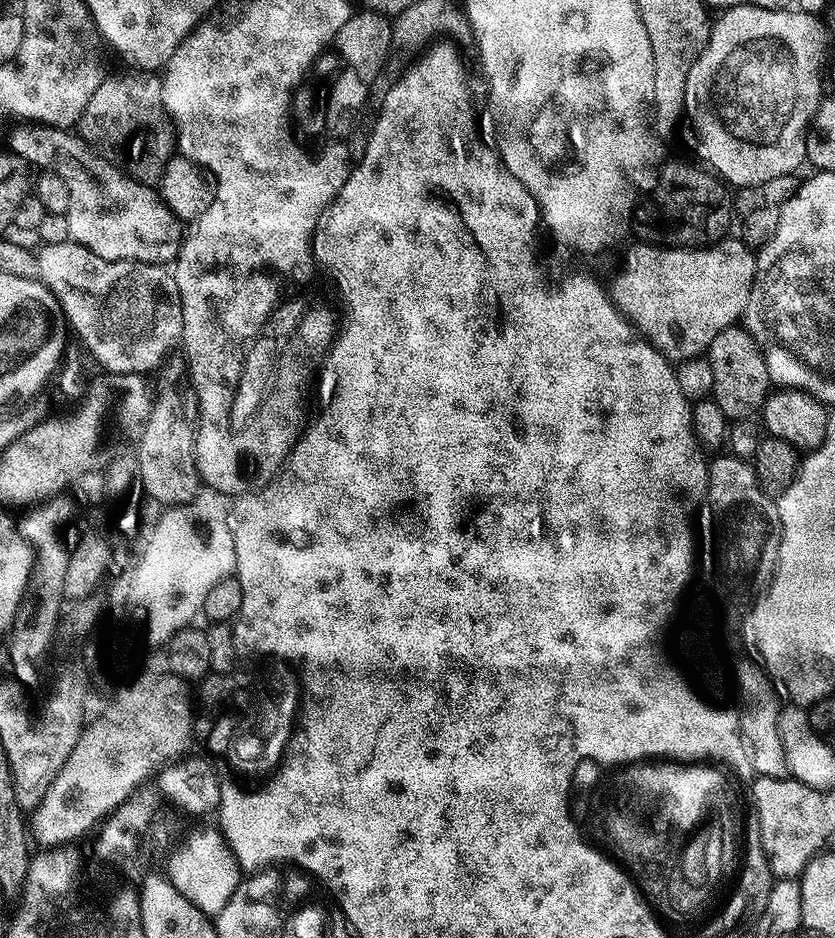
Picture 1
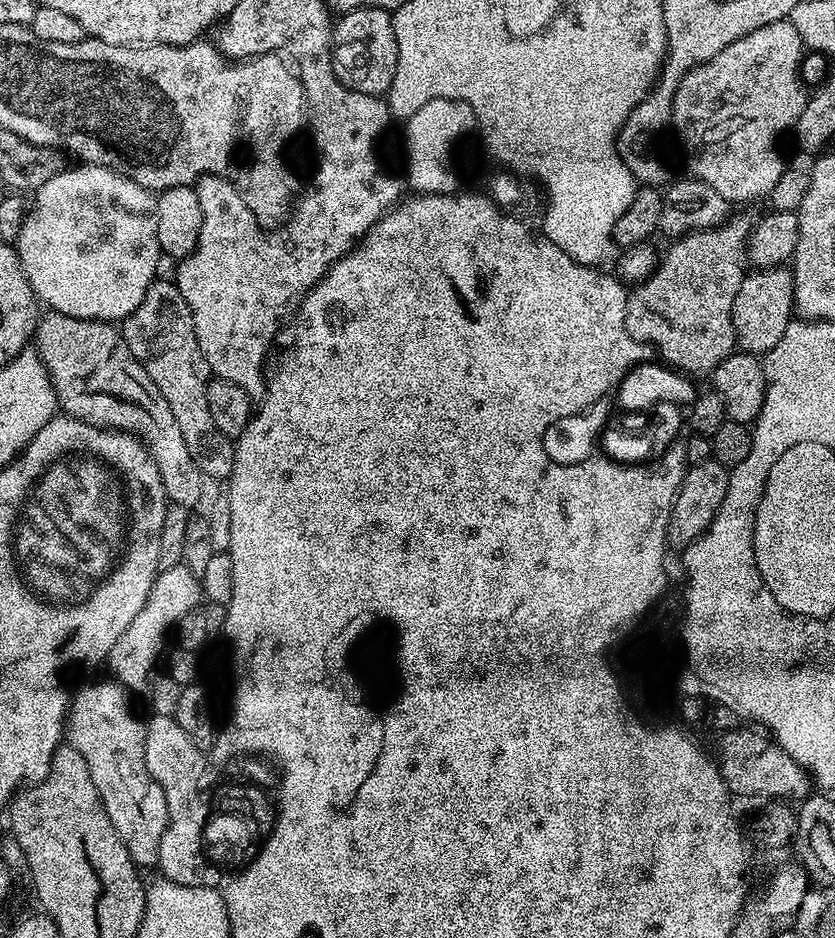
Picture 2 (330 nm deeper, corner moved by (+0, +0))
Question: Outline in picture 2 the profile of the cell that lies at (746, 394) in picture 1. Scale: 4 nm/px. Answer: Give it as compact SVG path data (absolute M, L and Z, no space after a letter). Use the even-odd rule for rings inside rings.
M788 266L757 268L749 271L734 294L732 321L736 331L737 345L753 354L768 354L780 347L786 326L794 319L794 278Z

